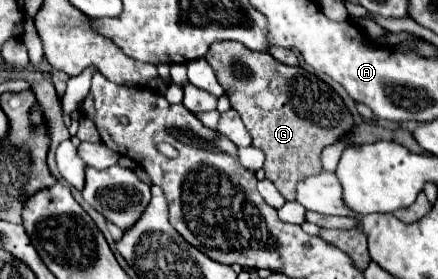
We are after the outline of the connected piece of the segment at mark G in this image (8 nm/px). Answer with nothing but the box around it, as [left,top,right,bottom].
[205,42,355,202]

